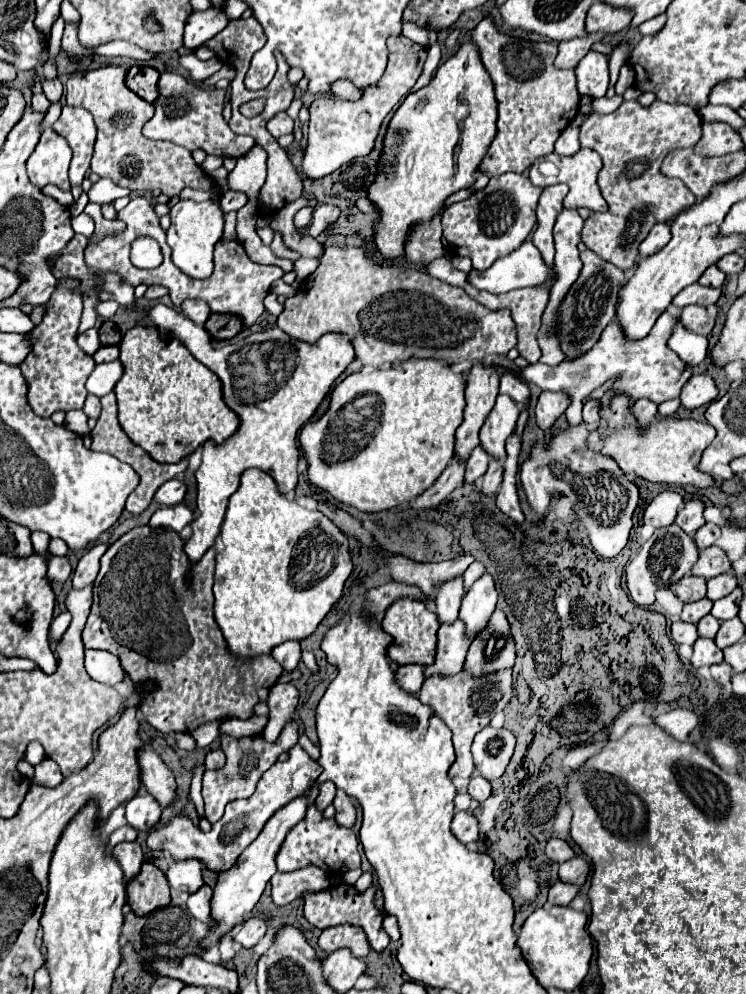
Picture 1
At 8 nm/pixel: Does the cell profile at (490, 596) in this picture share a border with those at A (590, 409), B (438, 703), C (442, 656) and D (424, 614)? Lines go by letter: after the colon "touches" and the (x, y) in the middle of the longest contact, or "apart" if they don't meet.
A: apart
B: apart
C: touches (466, 627)
D: apart

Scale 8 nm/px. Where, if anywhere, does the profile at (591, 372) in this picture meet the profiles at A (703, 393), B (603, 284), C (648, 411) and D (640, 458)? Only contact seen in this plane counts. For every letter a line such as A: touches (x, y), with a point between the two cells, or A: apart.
A: touches (683, 385)
B: touches (593, 346)
C: touches (647, 399)
D: touches (626, 394)

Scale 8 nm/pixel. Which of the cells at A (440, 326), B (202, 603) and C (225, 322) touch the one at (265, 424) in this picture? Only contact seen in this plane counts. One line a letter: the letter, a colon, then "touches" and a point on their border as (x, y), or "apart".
A: touches (319, 337)
B: touches (189, 558)
C: touches (209, 334)

